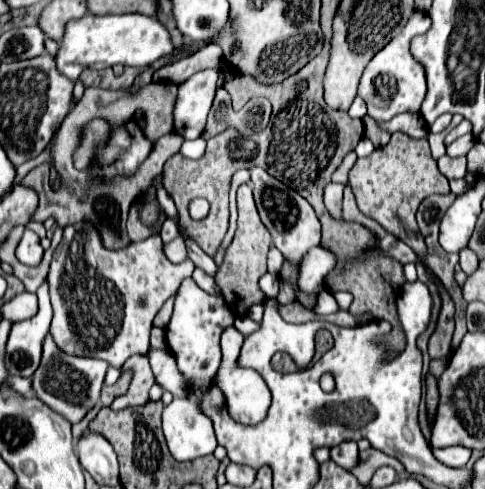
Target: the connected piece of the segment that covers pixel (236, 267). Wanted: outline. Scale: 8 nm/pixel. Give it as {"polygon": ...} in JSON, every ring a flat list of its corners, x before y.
{"polygon":[[242,184,237,191,236,202,238,209,236,236,234,236,232,244,226,248,224,262,218,268,214,280,222,292,228,308,232,310,232,314,246,316,254,304,264,302,264,294,258,286,258,280,266,274,266,254,272,244,272,238,258,216,252,188,247,184]]}

